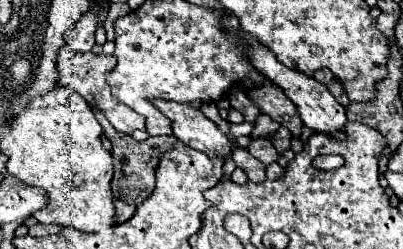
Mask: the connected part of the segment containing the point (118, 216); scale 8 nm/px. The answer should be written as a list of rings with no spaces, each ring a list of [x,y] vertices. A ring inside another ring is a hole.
[[[115,201],[115,223],[127,221],[135,213],[135,205],[127,205],[121,201]]]

